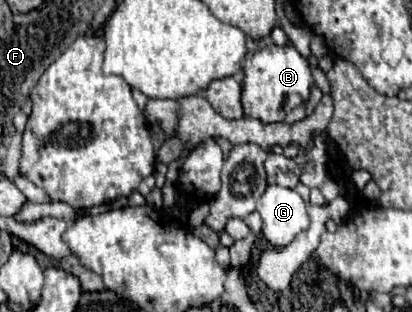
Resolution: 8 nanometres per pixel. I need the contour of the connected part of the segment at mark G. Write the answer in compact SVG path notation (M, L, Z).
M267 186L257 200L257 212L263 218L263 234L273 246L287 246L309 226L307 204L291 188Z

